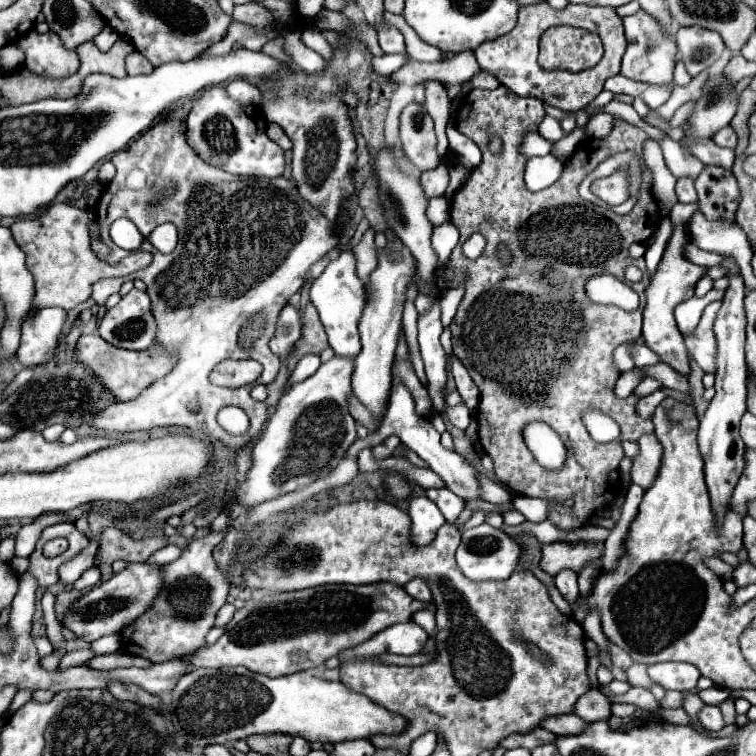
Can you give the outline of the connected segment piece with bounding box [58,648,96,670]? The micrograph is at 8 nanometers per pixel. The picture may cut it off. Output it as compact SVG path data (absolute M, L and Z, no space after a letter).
M91 648L69 652L61 659L58 670L83 665L95 656Z

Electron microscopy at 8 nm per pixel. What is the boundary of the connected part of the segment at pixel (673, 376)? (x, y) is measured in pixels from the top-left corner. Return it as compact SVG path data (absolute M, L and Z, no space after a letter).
M659 363L659 365L653 365L653 367L645 367L645 369L647 369L647 377L659 379L663 383L663 387L681 391L685 395L693 395L689 381L681 373L675 373L675 369L671 369L667 363Z

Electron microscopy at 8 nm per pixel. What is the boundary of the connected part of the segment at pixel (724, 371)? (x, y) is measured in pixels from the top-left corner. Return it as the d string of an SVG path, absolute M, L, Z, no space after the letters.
M727 257L727 263L723 263L723 267L727 269L727 277L731 279L725 297L723 297L723 305L717 313L715 319L715 339L717 339L717 371L715 371L715 397L711 399L705 415L701 417L701 425L699 425L699 433L697 433L697 443L699 443L699 453L703 457L705 463L705 483L709 487L709 495L711 495L711 505L713 511L717 515L717 519L721 519L727 511L727 501L733 495L735 483L739 479L739 475L743 473L743 451L745 451L745 443L739 437L739 421L743 417L745 409L745 399L747 399L747 367L745 367L745 311L743 311L743 299L745 299L745 285L739 273L739 267L733 263L733 259Z

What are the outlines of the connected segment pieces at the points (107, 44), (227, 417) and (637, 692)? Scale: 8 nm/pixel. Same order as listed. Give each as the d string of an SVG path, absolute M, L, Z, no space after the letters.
M109 25L93 39L93 43L101 49L101 51L107 51L107 49L111 49L113 47L113 43L119 39L119 33L117 31L113 31Z
M223 407L217 413L217 423L229 433L229 435L243 435L249 429L249 419L245 411L239 407Z
M631 687L625 695L617 697L617 695L611 695L611 701L617 703L617 701L623 701L623 703L633 703L633 705L639 705L647 711L655 711L659 707L659 703L655 701L655 697L651 695L651 691L643 691L639 687Z

